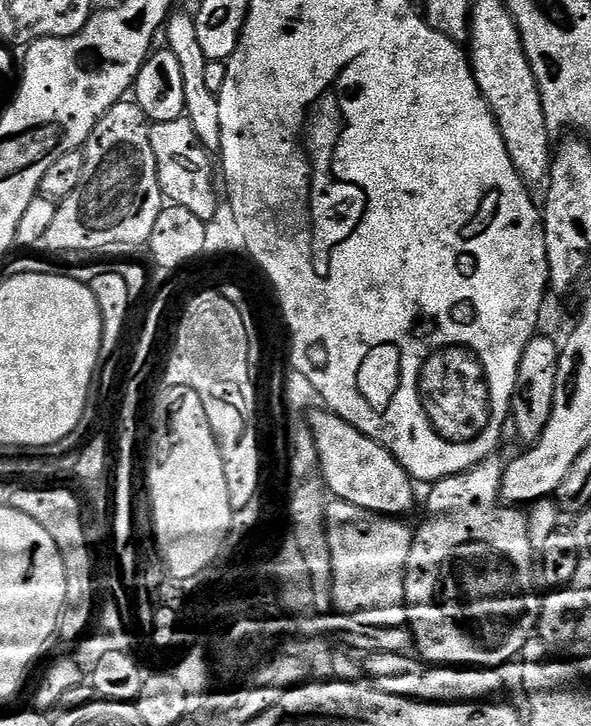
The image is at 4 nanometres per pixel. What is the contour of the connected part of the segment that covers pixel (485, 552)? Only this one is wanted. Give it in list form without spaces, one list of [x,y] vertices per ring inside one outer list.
[[[489,458],[480,464],[476,464],[470,470],[460,474],[454,474],[450,478],[442,478],[431,485],[428,492],[428,513],[420,524],[420,529],[415,529],[412,545],[410,546],[410,558],[406,562],[406,574],[404,575],[404,602],[408,609],[407,627],[412,629],[412,638],[415,651],[419,659],[429,664],[442,664],[445,666],[467,666],[469,668],[499,669],[499,664],[507,660],[514,661],[521,655],[527,640],[534,636],[540,619],[541,593],[536,593],[536,580],[532,577],[534,572],[534,553],[530,546],[530,530],[528,529],[527,515],[519,507],[509,506],[502,502],[500,495],[500,483],[504,477],[504,464]]]

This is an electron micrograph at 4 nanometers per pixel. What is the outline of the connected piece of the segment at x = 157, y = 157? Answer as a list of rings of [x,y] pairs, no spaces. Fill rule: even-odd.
[[[180,116],[174,122],[158,122],[152,124],[148,129],[150,134],[150,147],[154,149],[154,162],[158,170],[158,182],[160,189],[164,191],[164,199],[168,204],[177,204],[186,210],[190,210],[190,214],[195,214],[197,218],[202,218],[205,222],[212,222],[219,210],[220,204],[222,208],[222,200],[216,197],[216,184],[218,188],[218,180],[212,177],[212,164],[214,168],[214,156],[204,149],[202,142],[198,142],[198,134],[194,134],[194,126],[190,126],[188,117]]]

